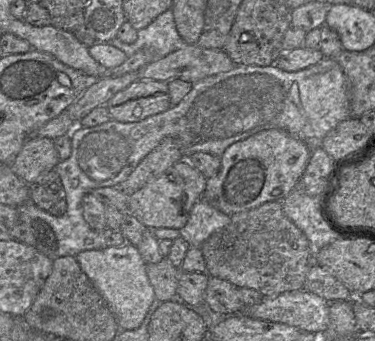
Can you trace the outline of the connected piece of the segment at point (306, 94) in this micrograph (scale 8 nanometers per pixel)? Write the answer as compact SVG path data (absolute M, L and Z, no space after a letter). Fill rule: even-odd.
M323 57L318 63L294 72L281 70L275 64L234 65L229 71L211 75L193 83L189 93L178 104L139 122L122 123L111 119L104 124L89 128L75 126L69 134L72 146L71 155L68 159L59 161L54 168L63 185L67 204L66 213L55 217L49 211L41 210L28 201L17 207L20 220L40 219L46 222L57 238L57 257L75 257L82 251L103 249L108 246L102 232L91 229L83 218L83 197L97 188L118 187L164 138L171 137L176 141L183 158L195 152L206 152L221 157L234 142L244 140L258 132L276 128L299 138L312 151L321 147L323 138L330 130L350 117L352 116L350 115L348 81L341 66L331 57Z

